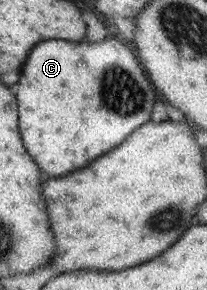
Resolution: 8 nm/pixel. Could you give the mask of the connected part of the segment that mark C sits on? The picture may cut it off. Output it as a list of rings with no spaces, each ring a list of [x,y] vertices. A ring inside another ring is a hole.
[[[58,39],[42,41],[42,43],[38,43],[32,49],[32,55],[28,55],[28,61],[26,61],[26,67],[22,69],[22,75],[24,75],[24,79],[18,81],[18,89],[16,89],[18,113],[20,113],[20,135],[22,135],[24,147],[34,157],[34,161],[40,165],[40,169],[46,171],[46,173],[50,173],[50,175],[54,175],[54,177],[62,177],[62,175],[68,175],[72,171],[78,171],[78,169],[86,167],[92,159],[96,159],[96,157],[108,153],[110,149],[118,147],[134,129],[138,129],[146,121],[150,121],[152,105],[156,101],[156,89],[150,83],[150,79],[144,75],[144,69],[138,63],[136,55],[132,53],[132,49],[126,43],[122,43],[118,39],[106,39],[102,43],[72,43],[72,41],[58,41]]]

